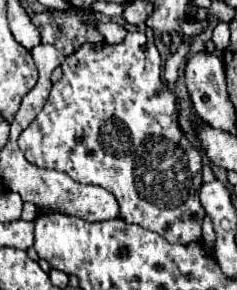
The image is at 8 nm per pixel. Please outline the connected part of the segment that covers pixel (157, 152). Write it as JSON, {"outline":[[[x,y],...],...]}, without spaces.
{"outline":[[[140,31],[128,33],[128,37],[122,43],[118,43],[118,45],[110,45],[110,43],[84,43],[80,49],[76,49],[72,55],[68,55],[64,59],[64,63],[62,63],[62,79],[52,85],[50,97],[48,97],[46,105],[42,107],[42,111],[38,113],[38,117],[20,133],[18,147],[22,149],[26,159],[30,159],[36,167],[64,171],[64,173],[68,173],[78,183],[90,183],[90,185],[100,185],[100,187],[108,189],[116,197],[116,201],[120,205],[122,219],[126,223],[136,223],[136,225],[142,225],[144,229],[156,231],[158,235],[162,235],[170,243],[188,245],[188,243],[200,239],[200,227],[202,227],[202,219],[206,215],[202,205],[200,205],[200,199],[198,199],[198,189],[202,185],[202,159],[200,159],[200,153],[188,143],[188,139],[180,131],[178,115],[176,115],[178,113],[178,103],[176,103],[174,93],[168,87],[164,89],[164,85],[160,81],[160,63],[162,63],[160,61],[160,53],[158,53],[154,41],[150,41]]]}

